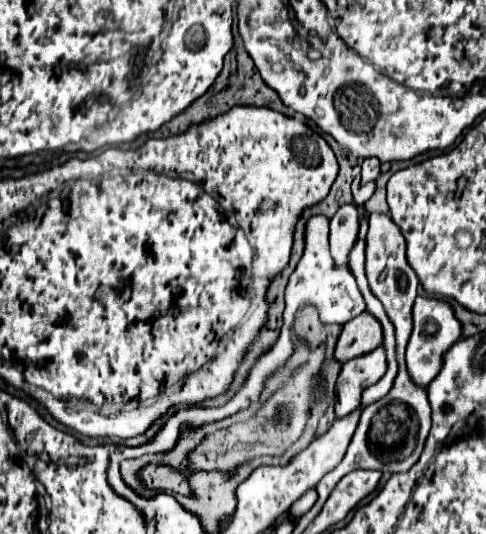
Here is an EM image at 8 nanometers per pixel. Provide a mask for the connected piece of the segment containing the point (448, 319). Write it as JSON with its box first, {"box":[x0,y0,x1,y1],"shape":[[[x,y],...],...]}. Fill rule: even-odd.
{"box":[406,296,460,388],"shape":[[[418,296],[414,302],[414,330],[406,346],[406,368],[412,382],[426,388],[442,368],[444,354],[460,338],[460,322],[456,322],[452,308],[446,302],[434,300],[430,296]]]}

